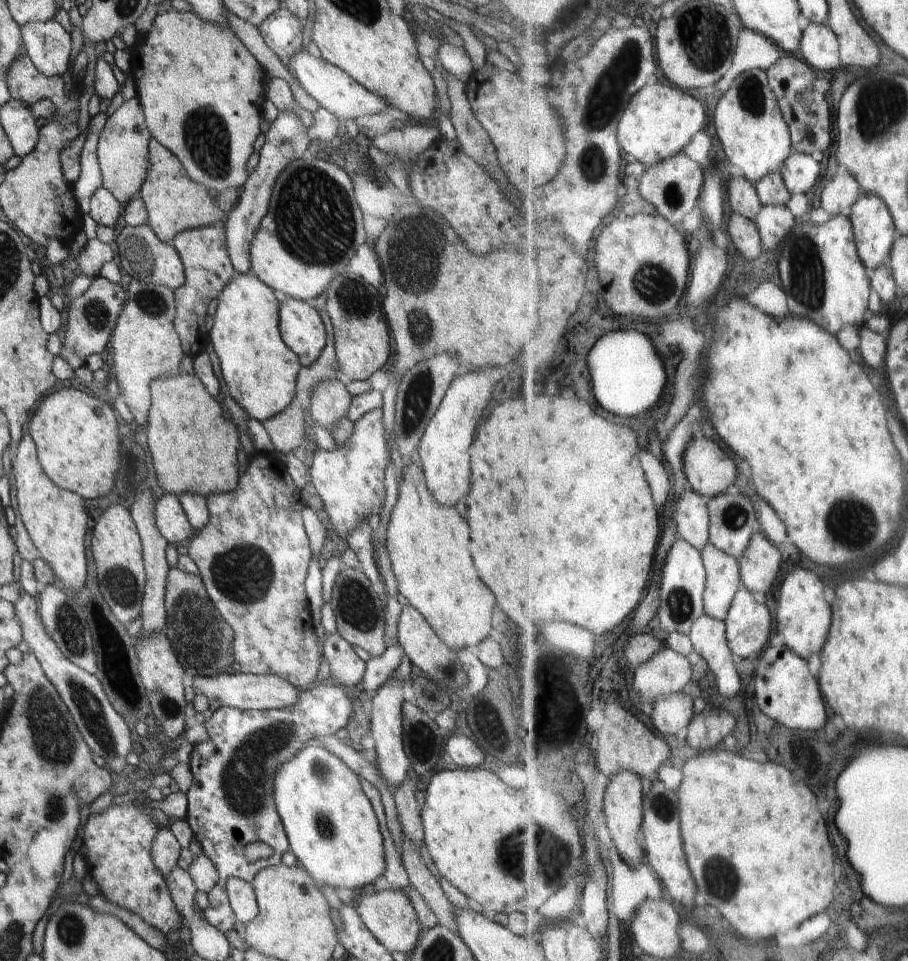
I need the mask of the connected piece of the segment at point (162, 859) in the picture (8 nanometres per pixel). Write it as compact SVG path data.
M166 827L158 828L158 834L152 842L152 862L158 868L158 872L162 874L162 878L166 880L168 874L177 867L178 857L183 848L172 831Z

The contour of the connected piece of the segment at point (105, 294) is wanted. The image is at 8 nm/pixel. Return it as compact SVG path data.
M104 277L93 278L90 288L78 296L76 300L72 300L68 304L68 312L66 312L66 326L64 326L64 339L62 340L62 350L60 358L72 368L76 370L81 366L85 366L86 357L92 354L105 355L109 349L110 339L118 318L124 310L127 298L125 284L114 284Z

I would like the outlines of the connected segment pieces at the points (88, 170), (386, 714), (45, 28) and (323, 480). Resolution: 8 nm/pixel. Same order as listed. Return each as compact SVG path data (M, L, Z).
M104 112L90 118L86 142L80 153L81 171L73 191L82 216L88 216L92 194L103 187L101 168L97 158L97 144L106 121Z
M396 670L390 672L388 680L382 682L382 686L376 690L376 694L371 698L370 709L370 730L374 739L376 750L376 764L382 772L382 776L388 780L388 784L395 789L404 782L404 778L408 777L408 770L411 766L408 762L408 757L404 752L402 742L402 698L404 682L394 676Z
M54 19L28 22L20 26L25 53L38 72L54 78L63 76L72 66L71 34Z
M382 407L366 412L358 421L354 421L352 436L344 446L336 450L319 449L313 454L312 464L308 468L310 482L321 498L326 514L334 525L336 534L346 541L348 534L356 530L362 518L368 518L372 512L381 511L386 496L384 489L384 470L390 464L390 449L386 440L386 428L382 420Z

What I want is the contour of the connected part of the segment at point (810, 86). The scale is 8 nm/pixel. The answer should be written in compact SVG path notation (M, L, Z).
M783 54L782 58L770 68L770 84L778 98L782 98L782 110L786 110L786 122L791 128L794 150L798 153L814 155L819 161L826 160L826 152L834 144L834 122L832 106L828 98L816 92L816 72L799 54Z

